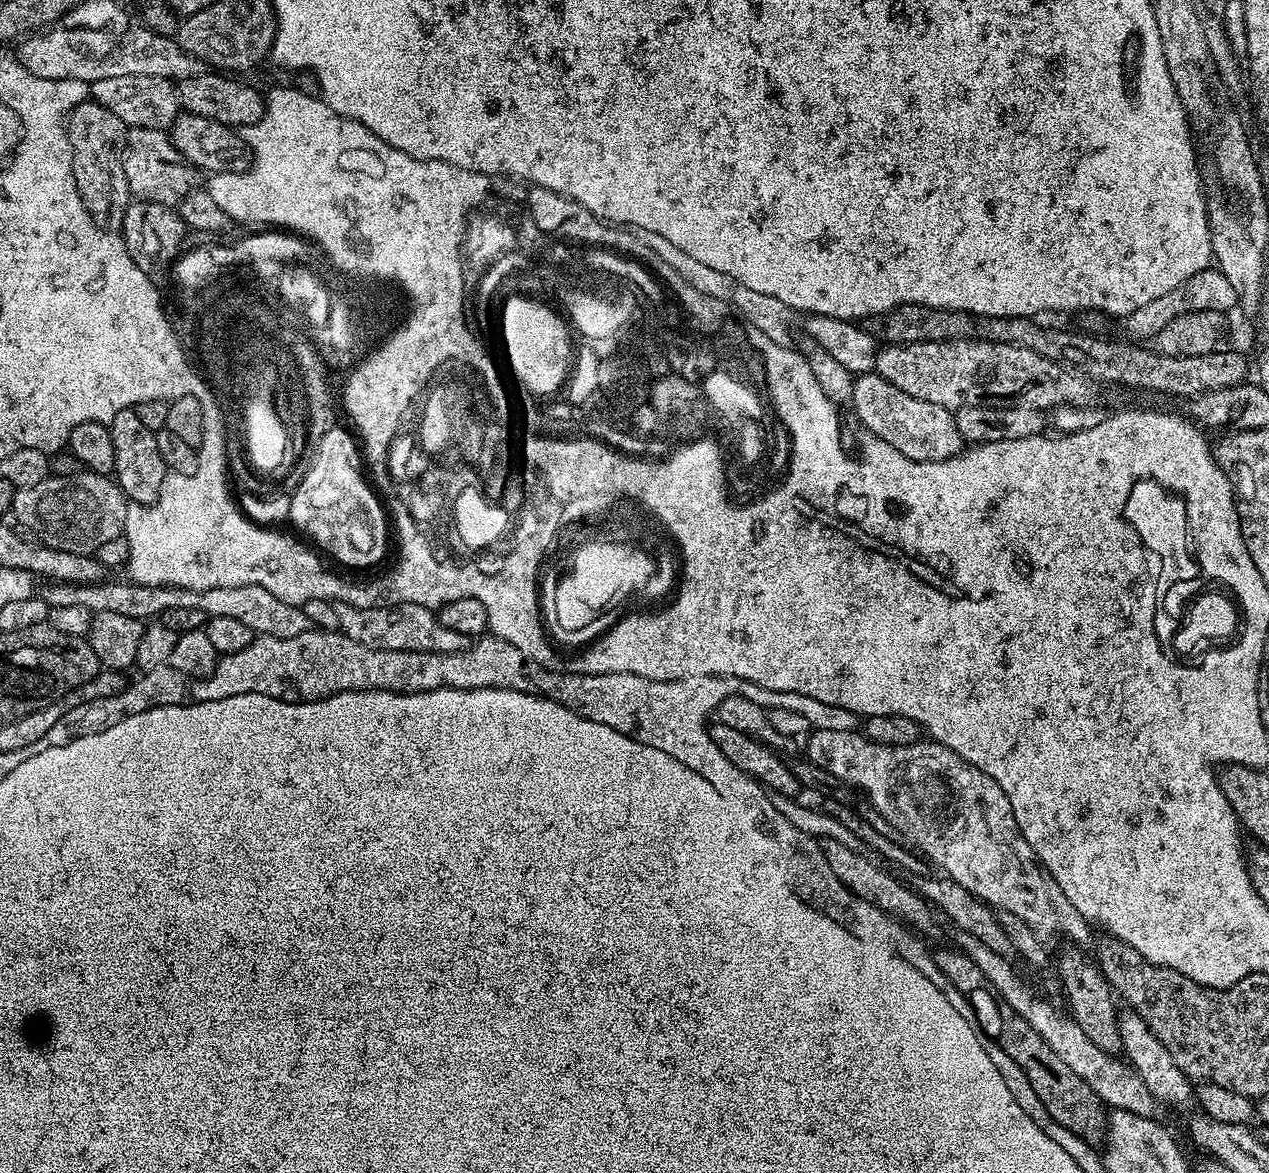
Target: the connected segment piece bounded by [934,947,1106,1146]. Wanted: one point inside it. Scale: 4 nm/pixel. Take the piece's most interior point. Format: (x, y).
(1072, 1103)

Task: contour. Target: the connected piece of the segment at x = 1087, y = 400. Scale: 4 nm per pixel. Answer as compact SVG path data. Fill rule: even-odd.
M979 338L884 344L876 353L874 372L898 386L898 390L906 390L910 398L922 398L953 410L979 404L1000 406L1017 398L1022 406L1041 410L1058 406L1087 408L1097 403L1097 385L1079 372L1050 362L1050 358L1034 354L1034 350Z

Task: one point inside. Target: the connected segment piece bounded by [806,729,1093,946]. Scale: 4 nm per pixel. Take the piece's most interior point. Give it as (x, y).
(962, 820)

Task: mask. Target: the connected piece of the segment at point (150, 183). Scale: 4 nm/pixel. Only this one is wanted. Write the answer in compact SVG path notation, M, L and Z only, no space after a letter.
M128 128L124 143L124 169L128 191L136 200L153 200L156 204L176 206L186 193L197 187L198 169L178 154L169 133L158 128Z

